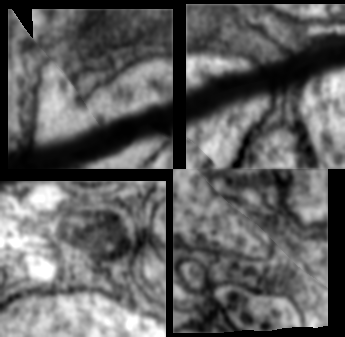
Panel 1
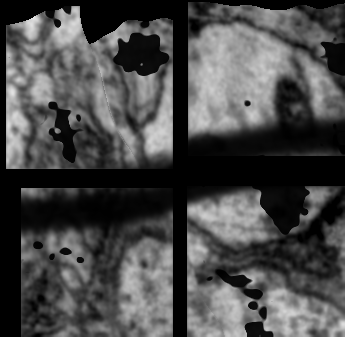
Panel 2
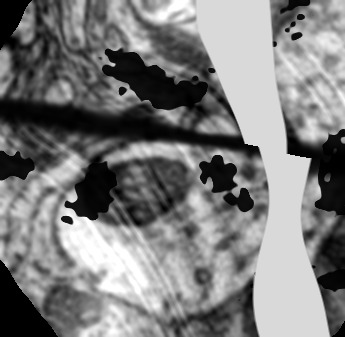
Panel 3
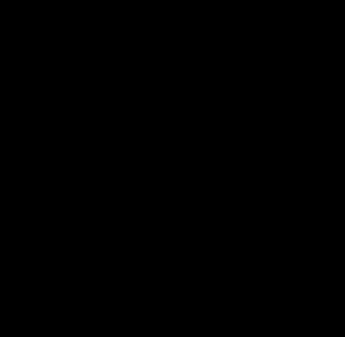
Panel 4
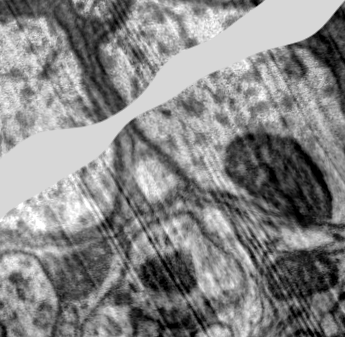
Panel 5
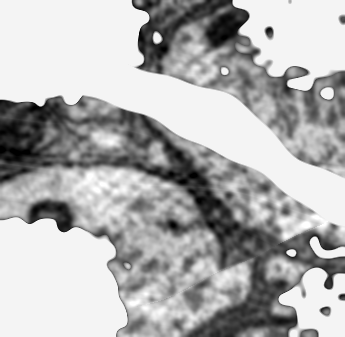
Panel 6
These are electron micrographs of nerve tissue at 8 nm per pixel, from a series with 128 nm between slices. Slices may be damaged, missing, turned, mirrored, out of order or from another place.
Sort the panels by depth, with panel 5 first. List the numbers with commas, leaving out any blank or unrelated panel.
5, 3, 1, 2, 6

